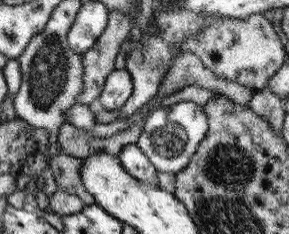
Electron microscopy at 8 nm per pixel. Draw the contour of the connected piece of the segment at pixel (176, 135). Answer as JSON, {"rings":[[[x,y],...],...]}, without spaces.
{"rings":[[[183,100],[170,106],[159,107],[148,115],[140,144],[144,155],[158,171],[172,173],[174,177],[188,166],[208,131],[209,117],[203,107],[193,101]]]}

